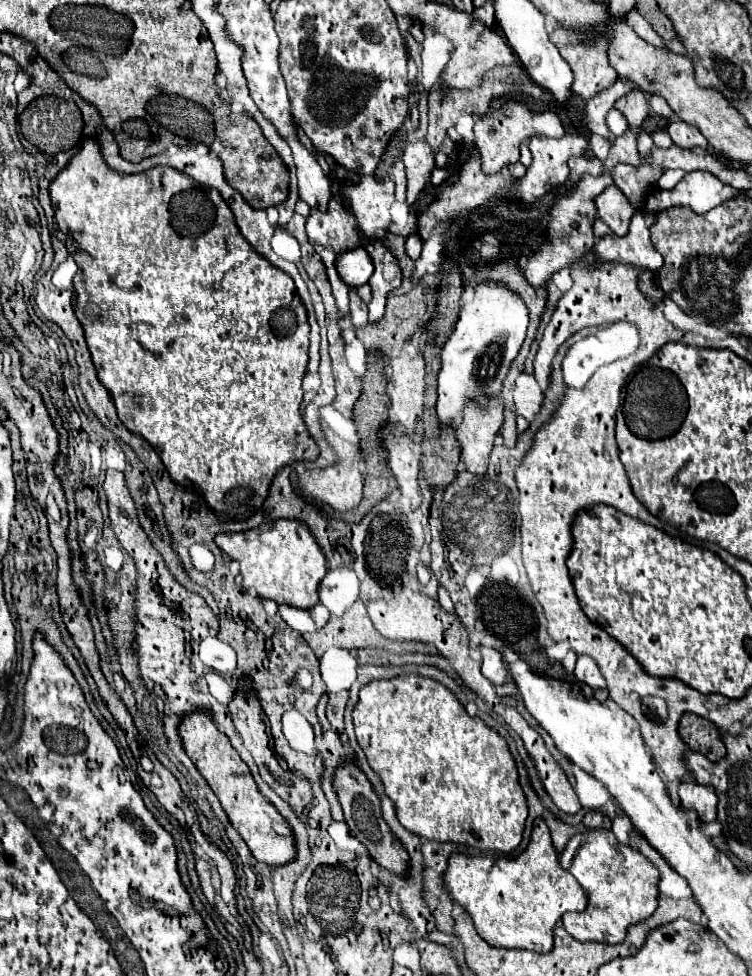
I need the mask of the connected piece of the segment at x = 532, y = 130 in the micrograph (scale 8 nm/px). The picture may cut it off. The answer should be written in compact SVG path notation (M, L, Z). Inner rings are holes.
M506 103L498 111L490 111L486 117L476 119L474 125L474 145L480 151L480 161L482 161L482 173L494 175L500 173L504 167L518 163L520 153L518 147L526 137L532 137L534 134L543 134L551 138L559 138L566 133L562 127L562 121L556 113L552 111L542 111L542 113L532 113L526 105L520 103Z

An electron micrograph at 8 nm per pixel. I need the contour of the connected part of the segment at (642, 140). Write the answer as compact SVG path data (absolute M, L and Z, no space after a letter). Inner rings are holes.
M640 131L640 135L638 135L638 151L640 151L640 157L648 159L648 157L650 157L650 153L652 153L652 149L654 149L652 137L650 137L648 133Z

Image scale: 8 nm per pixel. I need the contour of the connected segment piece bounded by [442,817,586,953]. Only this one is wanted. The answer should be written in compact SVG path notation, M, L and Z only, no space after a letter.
M538 817L524 853L518 857L498 855L470 857L452 853L444 873L444 889L450 899L468 911L480 937L498 949L528 949L548 953L552 949L554 923L566 911L582 911L586 895L580 883L560 867L558 853L552 847L550 831Z

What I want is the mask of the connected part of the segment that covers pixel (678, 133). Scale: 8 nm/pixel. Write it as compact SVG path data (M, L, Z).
M672 119L668 123L666 131L672 137L672 141L676 145L680 145L680 147L696 147L696 145L700 145L704 149L708 147L708 141L704 139L704 135L694 125L688 125L688 123L680 121L680 119Z

